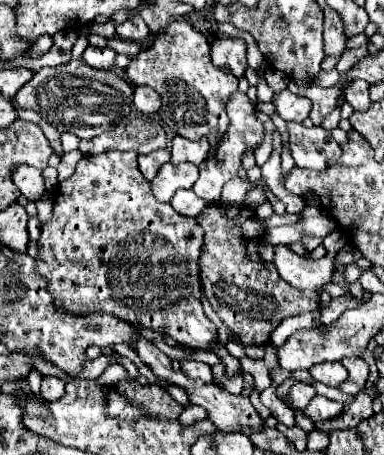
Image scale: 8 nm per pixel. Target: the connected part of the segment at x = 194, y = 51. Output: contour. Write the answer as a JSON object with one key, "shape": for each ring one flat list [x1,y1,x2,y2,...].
{"shape":[[173,21,165,33,155,35,153,43,129,63,125,79,131,85,147,85,159,93,163,101,161,109,167,109,167,117,161,117,161,121,171,133,187,139,199,139,205,135,213,149,227,131,229,119,225,105,231,93,237,91,237,77,211,65,209,41,187,21]]}

